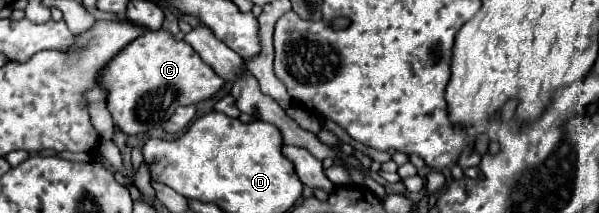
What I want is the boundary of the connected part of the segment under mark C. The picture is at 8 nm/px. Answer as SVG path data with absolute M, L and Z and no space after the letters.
M145 32L117 52L97 76L97 88L107 92L107 108L115 126L129 136L161 128L175 108L211 98L225 84L209 64L185 42L177 42L169 32Z

